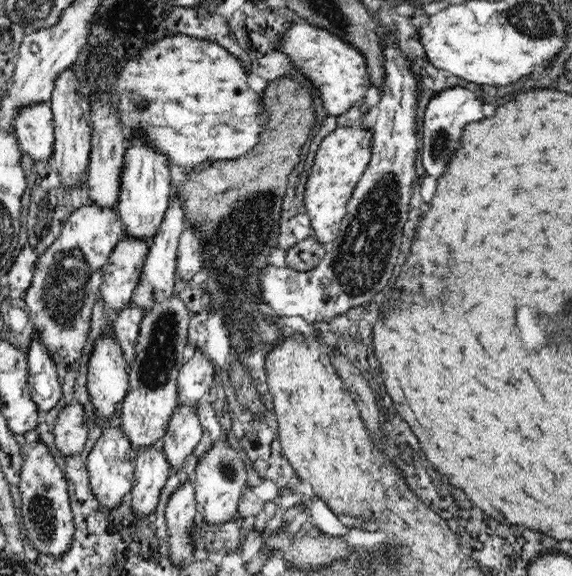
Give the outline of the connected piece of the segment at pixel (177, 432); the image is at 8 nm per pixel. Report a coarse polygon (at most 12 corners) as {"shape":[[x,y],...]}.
{"shape":[[178,405],[165,437],[171,471],[185,463],[202,437],[193,406]]}

